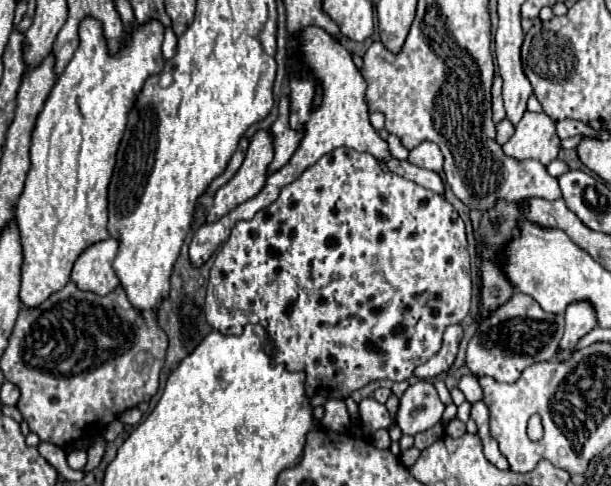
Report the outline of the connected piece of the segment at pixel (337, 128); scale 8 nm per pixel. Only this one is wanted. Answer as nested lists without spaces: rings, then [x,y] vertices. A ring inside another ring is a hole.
[[[319,26],[303,28],[297,34],[297,42],[299,42],[297,52],[287,58],[289,88],[291,88],[291,92],[289,92],[289,100],[291,100],[289,122],[291,122],[293,130],[303,130],[301,144],[299,144],[297,152],[291,156],[291,160],[281,170],[267,176],[267,182],[265,182],[263,190],[255,198],[239,204],[235,210],[231,210],[229,214],[225,214],[217,222],[205,222],[195,230],[193,240],[189,244],[189,258],[191,258],[193,266],[201,266],[205,260],[209,260],[209,256],[215,252],[215,248],[221,246],[229,238],[229,232],[235,226],[235,222],[251,220],[259,210],[271,206],[271,202],[277,200],[277,196],[279,196],[279,192],[281,192],[281,188],[285,184],[293,182],[307,166],[315,164],[323,154],[327,154],[327,152],[331,152],[331,150],[335,150],[339,146],[347,146],[347,148],[353,148],[357,152],[369,152],[379,162],[385,162],[391,172],[395,172],[395,174],[399,174],[399,176],[403,176],[407,180],[413,180],[415,184],[421,184],[421,186],[425,186],[425,188],[429,188],[429,190],[443,196],[443,180],[441,180],[441,176],[437,172],[431,172],[431,170],[413,166],[409,162],[397,160],[389,150],[387,140],[383,140],[379,136],[379,132],[371,126],[367,100],[365,100],[367,82],[365,82],[363,74],[359,72],[359,68],[353,64],[351,54],[347,52],[347,48],[341,46],[341,42],[337,42],[331,34],[327,34]],[[303,70],[307,70],[309,76],[303,78],[301,76]],[[317,88],[323,90],[323,98],[321,98],[321,104],[315,108],[311,104],[313,104]]]

